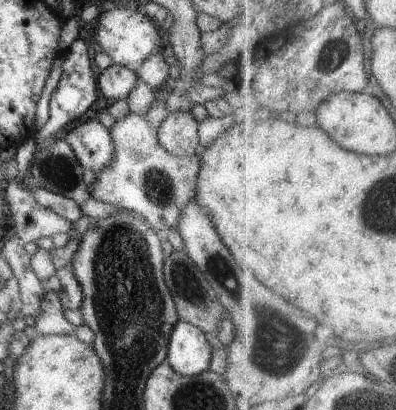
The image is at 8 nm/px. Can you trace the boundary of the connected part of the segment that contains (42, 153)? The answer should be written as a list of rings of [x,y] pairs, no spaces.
[[[58,137],[50,146],[35,151],[32,162],[30,162],[28,174],[30,174],[29,180],[38,184],[39,187],[77,202],[78,206],[82,208],[84,216],[90,216],[90,218],[98,220],[117,213],[120,210],[119,207],[97,201],[89,193],[84,179],[82,179],[83,169],[72,147],[64,139]]]

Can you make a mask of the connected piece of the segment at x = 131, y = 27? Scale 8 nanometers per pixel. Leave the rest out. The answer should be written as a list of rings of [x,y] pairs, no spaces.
[[[114,9],[100,12],[99,17],[94,20],[96,42],[112,58],[112,62],[120,66],[136,71],[139,64],[145,61],[153,52],[162,51],[165,54],[166,47],[163,44],[161,32],[154,23],[140,9]]]

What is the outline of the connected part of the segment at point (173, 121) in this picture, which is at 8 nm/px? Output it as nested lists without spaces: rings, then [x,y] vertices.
[[[170,111],[157,130],[159,145],[177,157],[199,155],[203,149],[198,142],[199,124],[191,111]]]

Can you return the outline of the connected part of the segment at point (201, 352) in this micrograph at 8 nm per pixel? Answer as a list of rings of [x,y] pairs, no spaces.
[[[178,320],[169,338],[166,361],[178,374],[193,377],[209,370],[212,351],[198,327]]]

